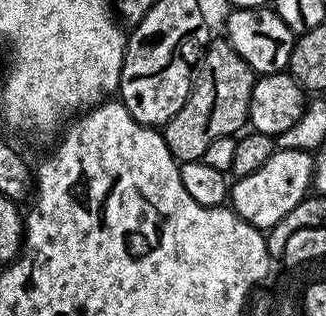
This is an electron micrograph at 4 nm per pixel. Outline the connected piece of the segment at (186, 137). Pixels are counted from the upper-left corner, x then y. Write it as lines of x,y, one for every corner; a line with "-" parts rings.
212,40
207,43
194,67
191,91
181,112
169,119
161,130
165,144
176,162
200,161
205,156
205,148
209,148
213,140
238,135
248,125
249,100
256,77
255,71
249,68
249,64
245,64
245,60
241,60
230,42

